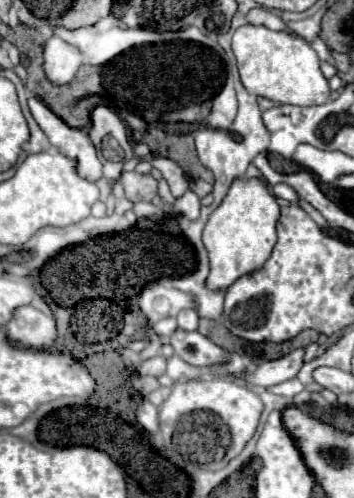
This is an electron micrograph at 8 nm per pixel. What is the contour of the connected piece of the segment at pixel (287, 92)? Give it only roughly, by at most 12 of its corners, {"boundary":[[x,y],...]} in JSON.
{"boundary":[[247,23],[233,35],[249,93],[323,105],[329,83],[305,39]]}

